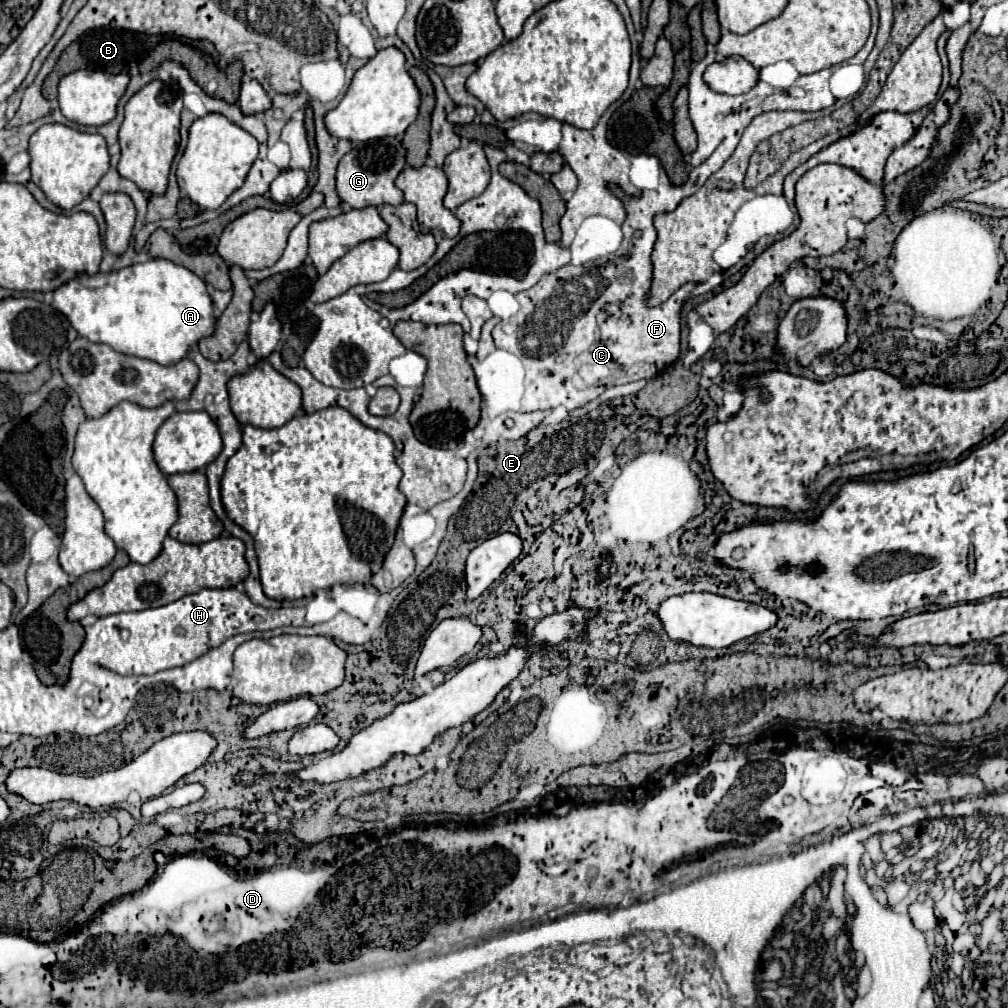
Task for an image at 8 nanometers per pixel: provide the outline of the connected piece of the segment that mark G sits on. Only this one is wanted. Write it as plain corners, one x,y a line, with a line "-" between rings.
384,137
366,141
356,145
342,161
338,163
336,175
336,189
344,203
354,209
364,207
380,207
380,205
400,205
404,201
404,193
394,185
396,177
406,167
406,149
402,145
402,137

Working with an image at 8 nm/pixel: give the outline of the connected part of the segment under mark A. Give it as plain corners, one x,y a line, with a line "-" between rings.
168,259
136,263
112,273
98,273
92,279
82,275
54,291
52,305
66,315
80,337
92,343
106,343
114,351
174,365
188,357
200,339
214,335
214,303
206,283
190,269

